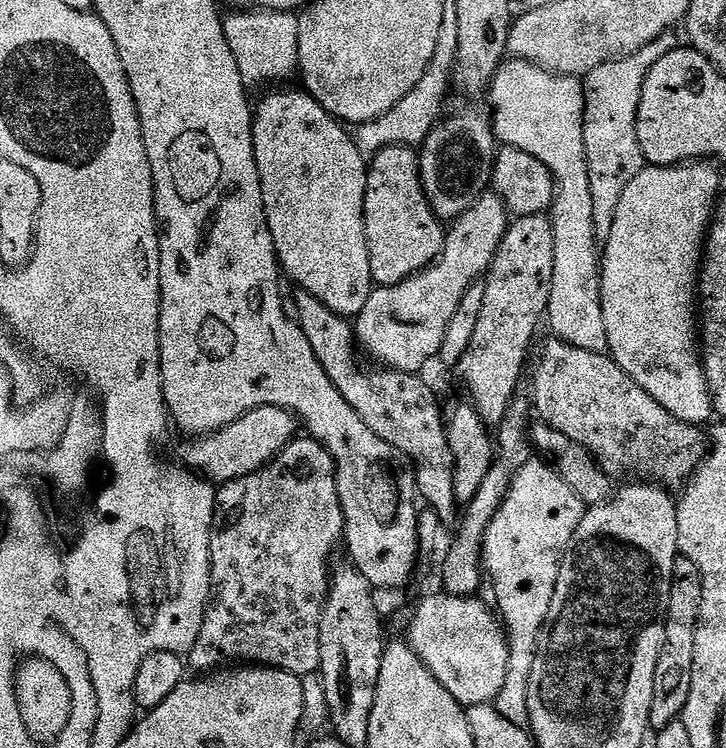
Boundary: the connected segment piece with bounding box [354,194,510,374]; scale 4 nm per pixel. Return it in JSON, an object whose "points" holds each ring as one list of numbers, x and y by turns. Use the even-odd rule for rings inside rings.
{"points":[[485,194,456,220,451,221,444,237,444,248,433,264,429,264,422,272,398,282,393,288,377,287,370,294,366,306,362,306,359,316,355,317,356,338,361,349,364,348,373,356,377,365,385,368,396,368,400,372,413,374,421,371,427,360,435,361,440,354,440,347,448,330,452,327,454,314,458,314,458,306,462,306,462,298,487,273,490,262,502,242,510,223,510,213,503,200,495,194]]}

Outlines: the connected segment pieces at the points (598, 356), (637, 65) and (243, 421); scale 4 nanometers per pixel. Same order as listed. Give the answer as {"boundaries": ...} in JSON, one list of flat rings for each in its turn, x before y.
{"boundaries":[[[548,338,548,341,546,341,545,344,541,346,540,357,537,358,536,365,534,364,535,360,530,368,530,380,532,376,532,392,530,391,530,400,531,403,534,405,535,415,537,412,537,414,540,415,537,417,539,417,539,419,543,421,543,423,550,425,554,430,558,430,562,434,566,434,566,438,570,438,574,442,578,442,578,446,582,446,587,450,587,452,589,452,589,454,598,462,598,466,605,472,606,475,609,476,609,478,617,478,616,476,636,476,632,478,639,478,641,481,651,482,657,486,663,486,665,489,668,490,676,490,676,487,678,487,677,489,679,489,681,486,687,485,688,481,691,480,692,476,696,473,697,468,699,468,700,463,702,463,706,455,706,432,704,436,705,429,703,427,694,424,687,424,686,422,679,420,674,416,674,414,670,414,670,410,666,410,666,406,658,406,658,402,654,402,654,398,650,398,650,394,646,394,646,390,642,390,642,386,638,386,638,382,634,382,634,378,630,378,630,374,626,374,617,366,615,360,612,359,611,355,605,354,603,352,591,352,590,350,582,350,578,346,570,346,569,344,567,344,566,342,562,342,561,340]],[[664,33,649,46,624,56,620,60,604,63,589,72,584,80,584,145,586,146,586,166,590,174,590,199,594,202,594,230,597,241,606,242,610,238,610,230,614,226,614,214,618,214,618,202,622,202,622,194,640,171,646,166,642,146,638,146,636,130,638,102,641,101,642,86,646,76,659,59,678,46,675,33]],[[263,404,222,430,211,432,208,436,185,439,180,448,179,463,213,485,228,484,266,467,284,447,297,439,296,428,298,420,293,413,273,404]]]}

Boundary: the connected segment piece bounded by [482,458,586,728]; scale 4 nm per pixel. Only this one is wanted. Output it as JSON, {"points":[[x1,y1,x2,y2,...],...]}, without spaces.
{"points":[[533,458,518,470,510,492,502,502,498,514,494,514,494,522,486,530,484,539,483,567,490,579,490,586,496,591,495,607,499,619,506,629,508,638,508,673,502,690,495,698,498,714,514,726,528,728,528,695,530,694,530,674,534,670,534,658,540,645,540,633,544,631,544,623,550,614,550,602,554,602,554,586,560,573,560,559,568,548,570,538,574,538,574,530,578,530,578,522,582,522,586,505,580,501,578,494,566,486,566,482,552,467,551,463,540,458]]}

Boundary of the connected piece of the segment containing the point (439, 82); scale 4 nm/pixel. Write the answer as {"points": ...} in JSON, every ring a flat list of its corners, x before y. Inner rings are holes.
{"points":[[445,14,442,18,442,30,438,34,438,46,434,46,434,58,430,62,430,66,426,70,426,74,422,74,422,82,418,82,418,86,414,86,414,90,410,94,406,94,406,98,402,98,402,102,398,102,398,106,394,106,385,116,379,116,377,120,371,120,365,124,359,125,355,129,354,139,361,152,365,154,375,154,381,152,386,146,394,146,395,144,407,144,409,146,419,146,430,134,430,130,435,124,440,123,444,108,444,84,452,84,454,80,454,69,456,66,456,55,458,54,458,22,455,15]]}

